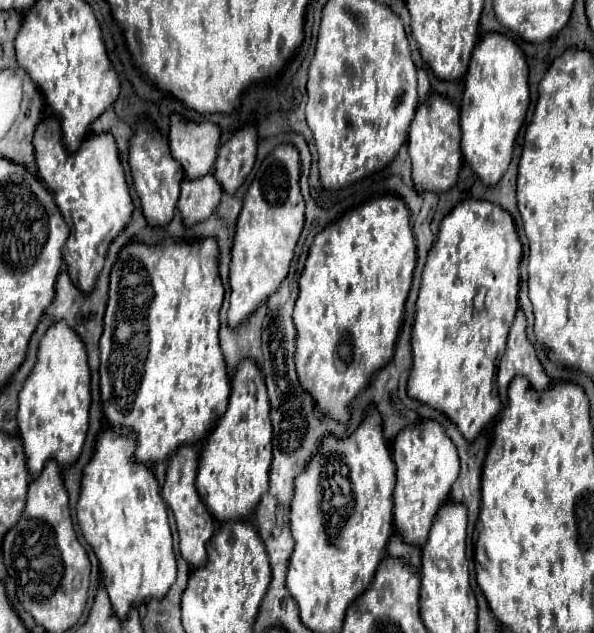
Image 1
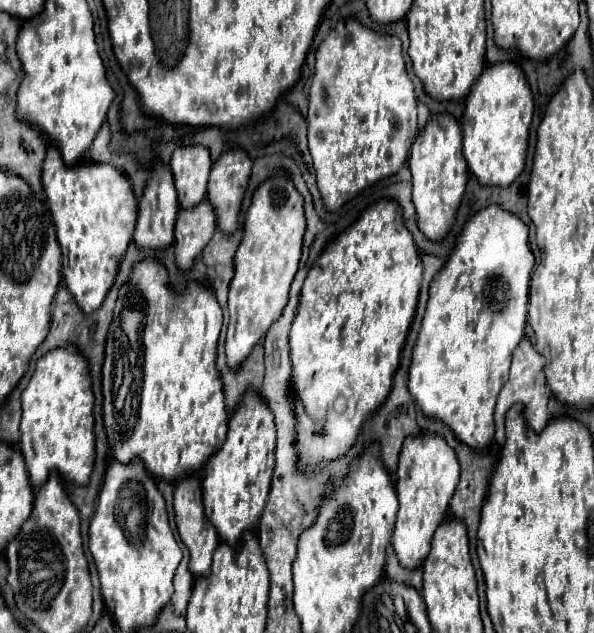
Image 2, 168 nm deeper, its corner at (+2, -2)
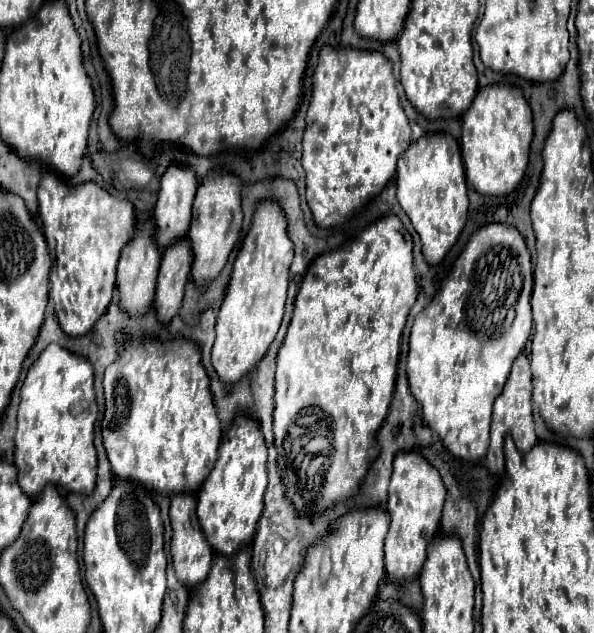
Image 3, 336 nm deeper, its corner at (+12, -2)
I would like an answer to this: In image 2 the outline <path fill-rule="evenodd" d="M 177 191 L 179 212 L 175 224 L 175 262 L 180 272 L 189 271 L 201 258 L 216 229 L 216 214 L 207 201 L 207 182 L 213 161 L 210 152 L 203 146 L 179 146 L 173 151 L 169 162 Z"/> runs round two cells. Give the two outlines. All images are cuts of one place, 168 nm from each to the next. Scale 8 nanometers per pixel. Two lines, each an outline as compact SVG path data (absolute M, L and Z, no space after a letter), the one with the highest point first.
M179 146L169 162L181 210L193 210L207 200L207 182L213 161L203 146Z
M204 200L193 210L179 210L175 224L175 262L180 272L189 271L201 258L216 229L216 214Z

